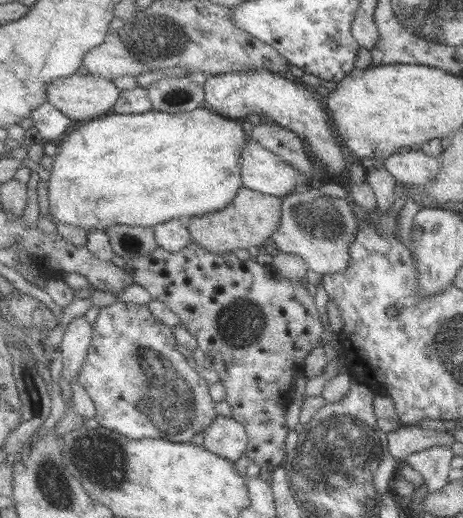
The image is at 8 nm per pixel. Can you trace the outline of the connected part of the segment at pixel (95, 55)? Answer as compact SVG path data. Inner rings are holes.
M114 31L108 35L106 43L91 49L83 59L83 72L101 75L112 81L124 75L141 75L148 70L145 64L141 64L131 54L131 48L127 48L127 44L121 42Z

